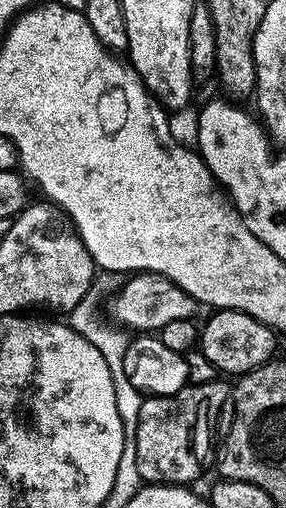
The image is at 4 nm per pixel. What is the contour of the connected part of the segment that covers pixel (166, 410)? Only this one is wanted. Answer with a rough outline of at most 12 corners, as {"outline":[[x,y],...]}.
{"outline":[[216,377],[142,398],[146,484],[193,485],[231,399]]}

